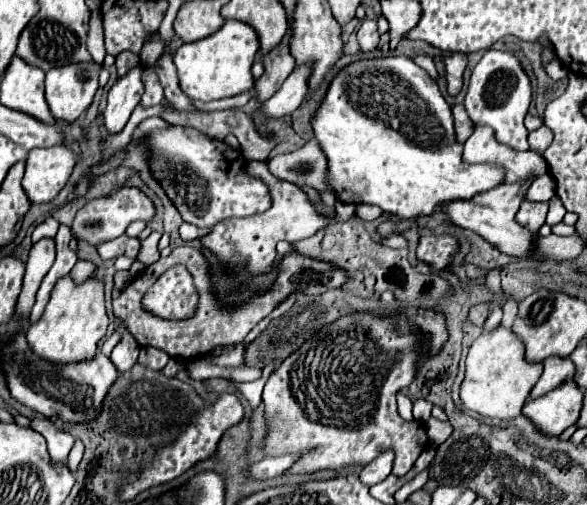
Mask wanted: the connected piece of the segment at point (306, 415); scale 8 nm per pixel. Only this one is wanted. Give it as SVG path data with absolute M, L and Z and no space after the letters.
M403 311L401 315L397 317L389 317L389 319L379 319L379 317L371 317L371 315L359 315L359 313L353 313L349 317L341 317L337 319L333 325L327 325L323 327L317 335L313 335L313 339L309 339L307 343L303 343L303 347L299 351L295 351L293 355L289 355L279 367L277 371L271 373L269 381L265 383L265 391L263 391L263 405L265 405L265 419L267 419L267 437L265 437L265 457L279 457L279 455L297 455L297 461L287 469L287 473L313 473L313 471L321 471L321 469L333 469L333 471L341 471L345 467L351 467L351 465L359 465L359 467L365 467L367 463L371 463L373 459L377 459L377 455L381 455L381 451L387 451L391 449L395 453L395 459L393 459L393 475L405 475L415 459L421 455L421 451L427 447L427 435L425 435L425 427L423 423L417 423L417 421L403 421L399 417L397 411L397 401L395 395L397 391L401 391L403 387L407 387L413 377L415 377L415 355L417 355L417 337L413 335L415 329L421 329L421 331L429 331L431 333L431 343L429 347L433 351L439 351L441 349L441 343L447 341L447 331L445 331L445 319L441 317L441 313L433 313L433 311Z

